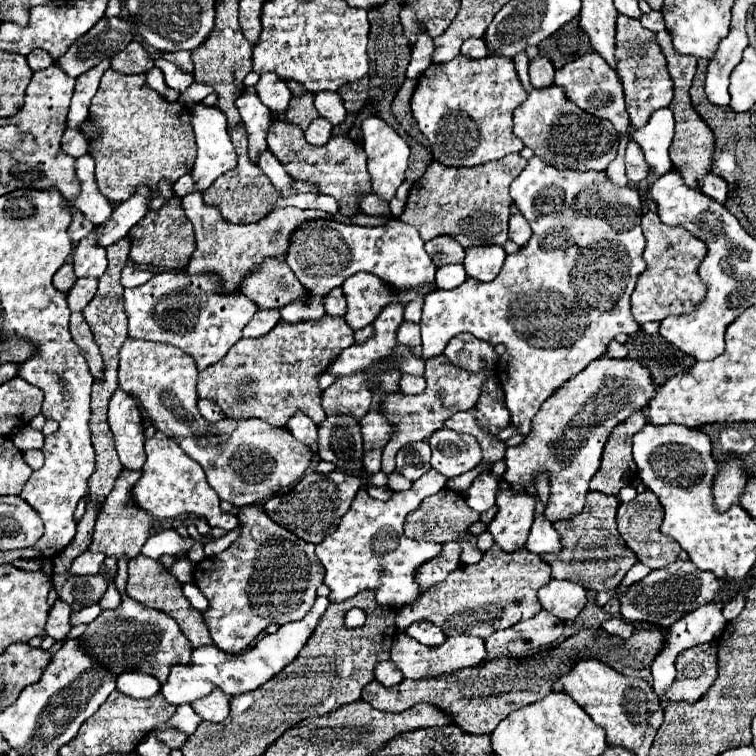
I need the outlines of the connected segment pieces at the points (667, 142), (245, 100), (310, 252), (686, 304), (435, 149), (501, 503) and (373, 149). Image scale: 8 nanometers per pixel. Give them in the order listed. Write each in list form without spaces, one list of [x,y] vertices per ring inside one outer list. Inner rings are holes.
[[[661,108],[651,114],[651,120],[647,122],[647,126],[639,128],[633,134],[633,140],[641,146],[645,158],[647,158],[649,170],[655,176],[663,176],[673,168],[671,160],[669,160],[673,124],[675,124],[673,112],[669,108]]]
[[[247,88],[239,96],[235,106],[239,108],[245,130],[247,130],[249,158],[251,158],[251,162],[257,164],[259,152],[267,150],[267,132],[269,132],[269,126],[273,122],[271,112],[267,112],[267,106],[259,100],[259,96],[257,96],[257,92],[253,88]]]
[[[307,220],[307,224],[301,224],[291,234],[285,262],[295,272],[299,282],[309,288],[307,292],[315,296],[311,302],[295,302],[281,310],[281,320],[289,324],[319,320],[323,316],[323,306],[319,306],[317,300],[331,288],[341,286],[355,272],[371,272],[379,276],[393,292],[403,294],[433,284],[437,270],[423,248],[423,240],[419,238],[417,228],[403,222],[385,222],[377,228],[363,228],[337,220]]]
[[[647,212],[647,214],[643,216],[643,222],[641,222],[641,224],[643,224],[643,234],[645,234],[645,238],[647,238],[647,244],[645,244],[645,250],[643,250],[643,260],[645,260],[647,268],[645,268],[645,272],[639,276],[637,286],[635,286],[635,290],[633,290],[633,296],[631,296],[631,312],[633,312],[635,320],[637,320],[639,324],[651,322],[651,320],[661,322],[661,320],[663,320],[665,316],[669,316],[669,314],[687,314],[687,312],[691,312],[693,306],[705,296],[703,282],[701,282],[699,276],[697,276],[697,266],[701,264],[701,260],[703,260],[703,256],[705,256],[705,252],[707,252],[705,244],[703,244],[699,238],[695,238],[691,232],[683,230],[681,226],[675,226],[675,228],[673,228],[673,226],[665,226],[665,224],[659,220],[659,216],[653,214],[653,212]]]
[[[463,56],[445,64],[431,64],[419,78],[411,98],[413,116],[427,136],[433,160],[443,166],[481,166],[507,154],[521,152],[523,142],[513,134],[513,110],[527,98],[513,60],[485,56],[469,60]]]
[[[501,488],[497,492],[497,506],[499,512],[487,530],[493,534],[495,544],[499,544],[503,552],[515,552],[527,542],[531,518],[535,518],[535,498],[527,492]]]
[[[379,116],[363,120],[361,132],[373,188],[399,188],[409,162],[407,142]]]

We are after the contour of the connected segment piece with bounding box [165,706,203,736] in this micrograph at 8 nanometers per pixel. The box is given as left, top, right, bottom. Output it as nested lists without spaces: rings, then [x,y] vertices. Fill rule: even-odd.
[[[177,706],[175,714],[165,724],[171,724],[171,728],[179,728],[179,732],[187,732],[187,736],[191,736],[201,724],[201,720],[203,718],[195,714],[191,706]]]

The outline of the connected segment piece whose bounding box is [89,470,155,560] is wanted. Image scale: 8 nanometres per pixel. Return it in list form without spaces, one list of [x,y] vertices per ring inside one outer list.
[[[123,470],[119,474],[115,488],[107,496],[107,500],[101,508],[101,514],[97,518],[89,552],[103,552],[105,556],[115,558],[115,560],[121,560],[121,558],[133,560],[135,556],[141,554],[141,548],[149,538],[149,530],[155,524],[155,518],[149,512],[143,512],[143,508],[139,508],[133,500],[131,490],[139,478],[141,478],[141,472],[133,472],[133,470]]]

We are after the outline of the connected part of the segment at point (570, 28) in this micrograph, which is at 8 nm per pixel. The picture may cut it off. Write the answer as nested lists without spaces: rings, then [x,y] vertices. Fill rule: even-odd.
[[[577,18],[567,22],[563,28],[559,28],[559,32],[551,34],[551,38],[547,38],[539,44],[539,54],[547,56],[555,68],[565,66],[567,62],[571,62],[591,50],[593,48],[589,44],[589,38],[585,36],[583,30],[579,30]]]

